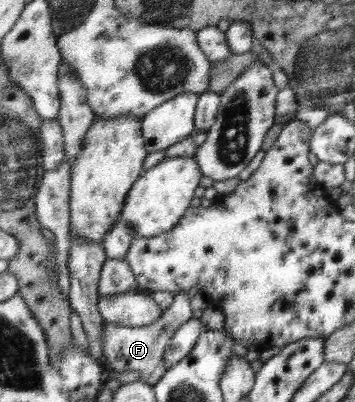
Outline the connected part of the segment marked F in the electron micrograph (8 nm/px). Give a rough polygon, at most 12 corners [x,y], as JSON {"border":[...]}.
{"border":[[190,292],[176,295],[158,323],[107,322],[110,375],[141,372],[158,385],[176,332],[192,319]]}

